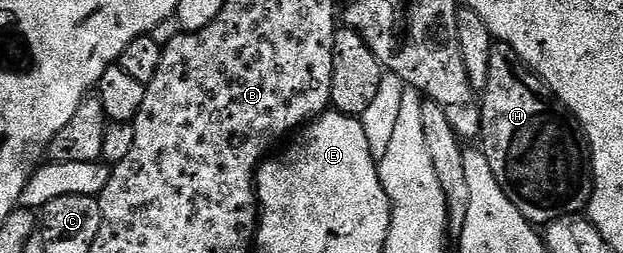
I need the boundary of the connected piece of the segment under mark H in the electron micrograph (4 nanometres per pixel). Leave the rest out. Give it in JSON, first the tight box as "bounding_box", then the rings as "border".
{"bounding_box":[480,44,593,224],"border":[[[504,44],[491,52],[489,75],[480,104],[480,137],[485,138],[483,149],[487,160],[491,160],[495,180],[499,180],[511,204],[515,204],[526,220],[534,224],[548,224],[556,218],[581,214],[593,195],[593,163],[585,131],[581,129],[580,122],[554,98],[549,85]]]}

